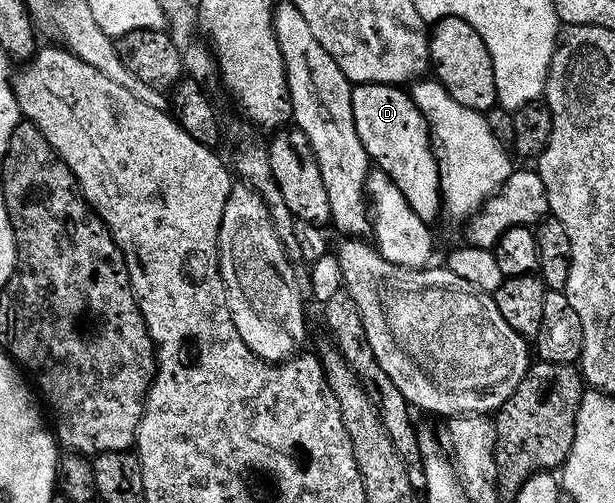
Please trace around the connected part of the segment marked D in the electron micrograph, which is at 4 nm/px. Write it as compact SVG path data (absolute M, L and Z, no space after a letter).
M359 82L351 88L350 95L354 126L364 143L365 153L392 179L412 211L422 221L434 222L442 211L441 177L429 125L422 113L409 94L394 85Z

